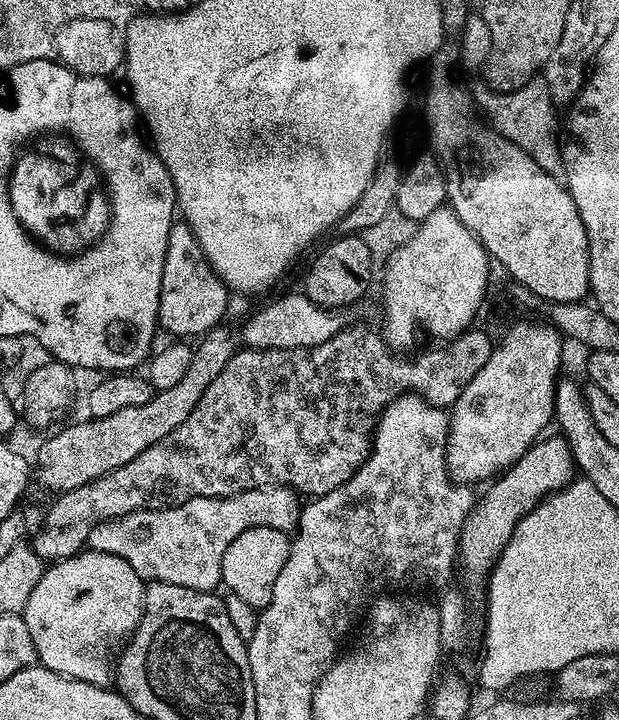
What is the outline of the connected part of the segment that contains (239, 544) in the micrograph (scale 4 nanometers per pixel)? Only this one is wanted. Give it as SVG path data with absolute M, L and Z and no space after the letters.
M254 526L230 546L226 546L226 554L222 554L222 574L220 575L223 587L231 595L250 602L258 610L262 610L270 602L274 594L274 582L278 582L278 574L282 574L282 566L286 566L288 555L292 549L292 541L289 533L280 528L270 526Z

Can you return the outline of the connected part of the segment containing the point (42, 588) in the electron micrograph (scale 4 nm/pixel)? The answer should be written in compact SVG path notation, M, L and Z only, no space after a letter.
M81 550L75 556L49 563L42 578L38 578L38 586L34 586L22 613L26 630L30 630L34 642L37 661L50 671L69 676L72 680L111 685L117 659L144 616L145 587L145 581L134 574L134 566L122 562L122 558L114 554Z

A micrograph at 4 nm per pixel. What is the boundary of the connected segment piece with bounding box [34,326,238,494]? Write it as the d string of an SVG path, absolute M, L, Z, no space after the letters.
M217 326L199 341L200 345L192 348L190 370L186 370L181 380L170 390L156 392L142 406L126 406L126 410L118 410L106 418L83 418L77 424L68 424L61 432L53 431L48 441L40 448L36 460L34 456L34 480L51 494L69 492L78 486L86 486L86 482L94 482L114 470L118 466L126 466L142 450L154 446L154 442L162 442L170 430L182 426L186 418L198 406L198 398L206 394L206 386L226 370L226 362L238 351L238 336L235 331Z

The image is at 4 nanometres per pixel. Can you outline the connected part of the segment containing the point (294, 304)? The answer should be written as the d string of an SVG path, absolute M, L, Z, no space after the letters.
M303 291L288 292L285 296L277 298L273 304L254 313L244 324L244 329L239 329L238 336L249 348L261 348L262 350L294 350L295 348L313 348L322 346L334 334L338 334L341 328L345 327L346 320L343 320L339 311L323 308L310 298L305 296Z

